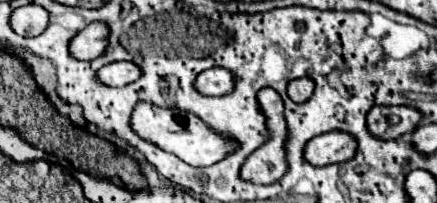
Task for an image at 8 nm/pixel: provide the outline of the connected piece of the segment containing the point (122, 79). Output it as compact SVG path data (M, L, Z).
M129 61L109 63L97 71L97 79L107 87L123 87L127 83L137 81L139 75L141 75L141 71L137 69L137 65L133 65Z

